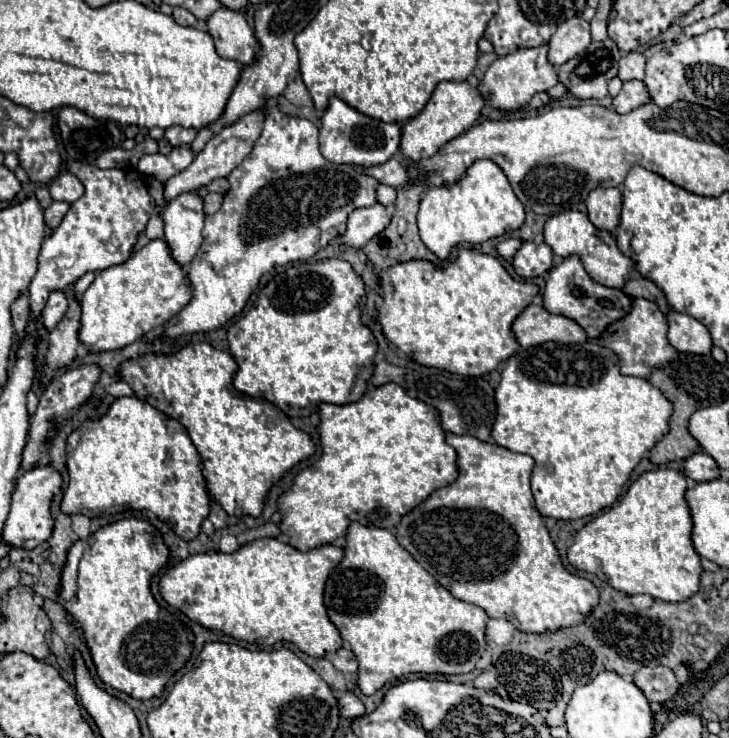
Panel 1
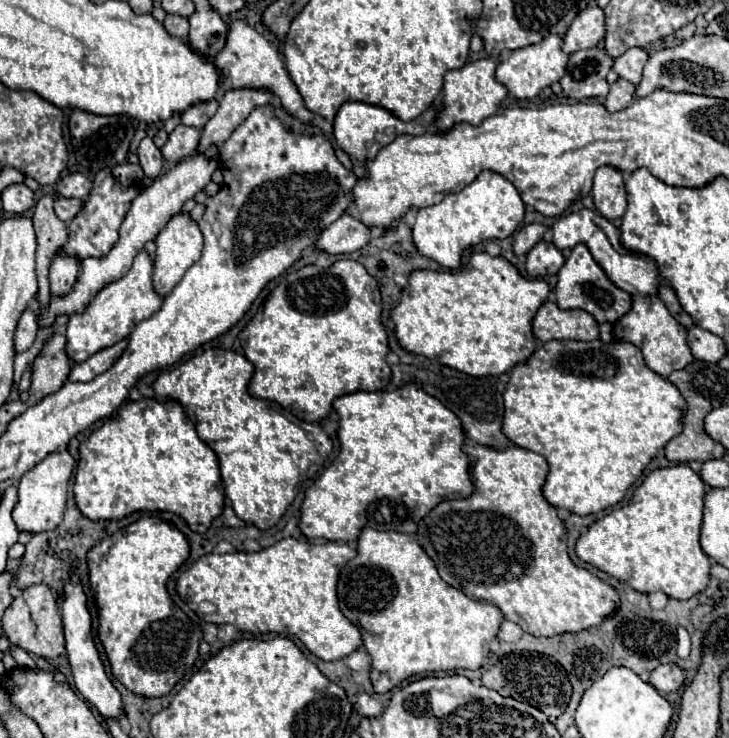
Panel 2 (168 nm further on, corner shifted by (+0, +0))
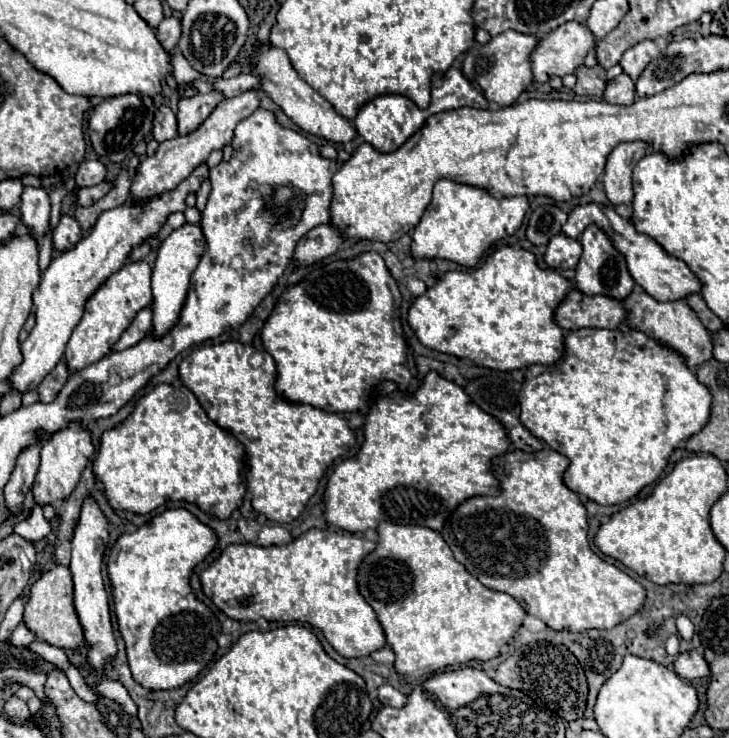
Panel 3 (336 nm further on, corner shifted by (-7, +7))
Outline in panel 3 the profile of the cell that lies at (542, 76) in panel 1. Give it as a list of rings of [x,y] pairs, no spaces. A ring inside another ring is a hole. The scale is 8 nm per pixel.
[[[566,22],[546,34],[542,40],[538,40],[536,48],[530,52],[530,66],[534,74],[534,82],[548,82],[550,76],[566,76],[572,74],[576,66],[580,66],[588,54],[588,50],[594,48],[594,36],[590,36],[590,30],[580,22]]]

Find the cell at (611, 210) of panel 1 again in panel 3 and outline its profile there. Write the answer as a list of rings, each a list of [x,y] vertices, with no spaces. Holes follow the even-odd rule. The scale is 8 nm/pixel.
[[[626,142],[610,152],[602,182],[606,196],[614,206],[632,204],[632,170],[634,164],[646,154],[646,148],[648,146],[644,142]]]

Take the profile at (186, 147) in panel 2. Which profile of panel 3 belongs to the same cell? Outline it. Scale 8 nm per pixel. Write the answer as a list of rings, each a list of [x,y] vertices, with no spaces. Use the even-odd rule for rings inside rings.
[[[218,92],[196,94],[194,98],[182,98],[178,102],[178,134],[186,136],[200,128],[200,124],[212,114],[212,110],[222,102]]]

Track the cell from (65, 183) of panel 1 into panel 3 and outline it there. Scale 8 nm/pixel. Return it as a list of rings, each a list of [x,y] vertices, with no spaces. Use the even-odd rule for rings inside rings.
[[[86,160],[80,164],[78,172],[76,172],[76,186],[96,186],[100,182],[104,182],[106,178],[106,168],[102,162],[98,160]]]

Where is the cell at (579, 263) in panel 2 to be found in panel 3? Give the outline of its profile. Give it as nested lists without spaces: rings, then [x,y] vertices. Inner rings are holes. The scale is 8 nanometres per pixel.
[[[588,226],[584,230],[584,234],[578,238],[578,242],[582,244],[582,256],[576,264],[576,274],[574,274],[574,286],[576,290],[580,290],[586,296],[608,296],[614,300],[624,300],[632,290],[634,290],[634,280],[626,268],[626,262],[622,258],[622,254],[610,244],[608,236],[596,228],[596,226]]]

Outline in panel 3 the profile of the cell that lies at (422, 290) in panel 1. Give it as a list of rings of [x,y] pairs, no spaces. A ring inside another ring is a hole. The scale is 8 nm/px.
[[[500,246],[486,256],[480,268],[472,272],[450,270],[436,280],[408,310],[408,324],[418,340],[432,350],[468,358],[478,366],[510,372],[530,364],[554,364],[562,358],[564,330],[554,322],[554,310],[564,300],[570,282],[550,268],[538,268],[532,252],[512,246]]]

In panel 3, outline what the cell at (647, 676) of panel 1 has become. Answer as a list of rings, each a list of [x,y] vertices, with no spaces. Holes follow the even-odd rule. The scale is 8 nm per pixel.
[[[684,652],[684,654],[678,654],[676,660],[674,660],[674,666],[672,670],[684,678],[684,680],[696,680],[696,678],[706,678],[710,676],[710,668],[706,664],[706,660],[696,652]]]

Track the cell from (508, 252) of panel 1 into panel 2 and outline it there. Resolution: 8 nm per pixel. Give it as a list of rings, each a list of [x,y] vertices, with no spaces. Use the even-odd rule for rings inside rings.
[[[531,223],[521,227],[521,231],[515,235],[515,243],[513,243],[513,251],[517,257],[527,255],[527,251],[531,251],[531,247],[535,247],[535,243],[539,243],[545,235],[547,227],[541,223]]]

